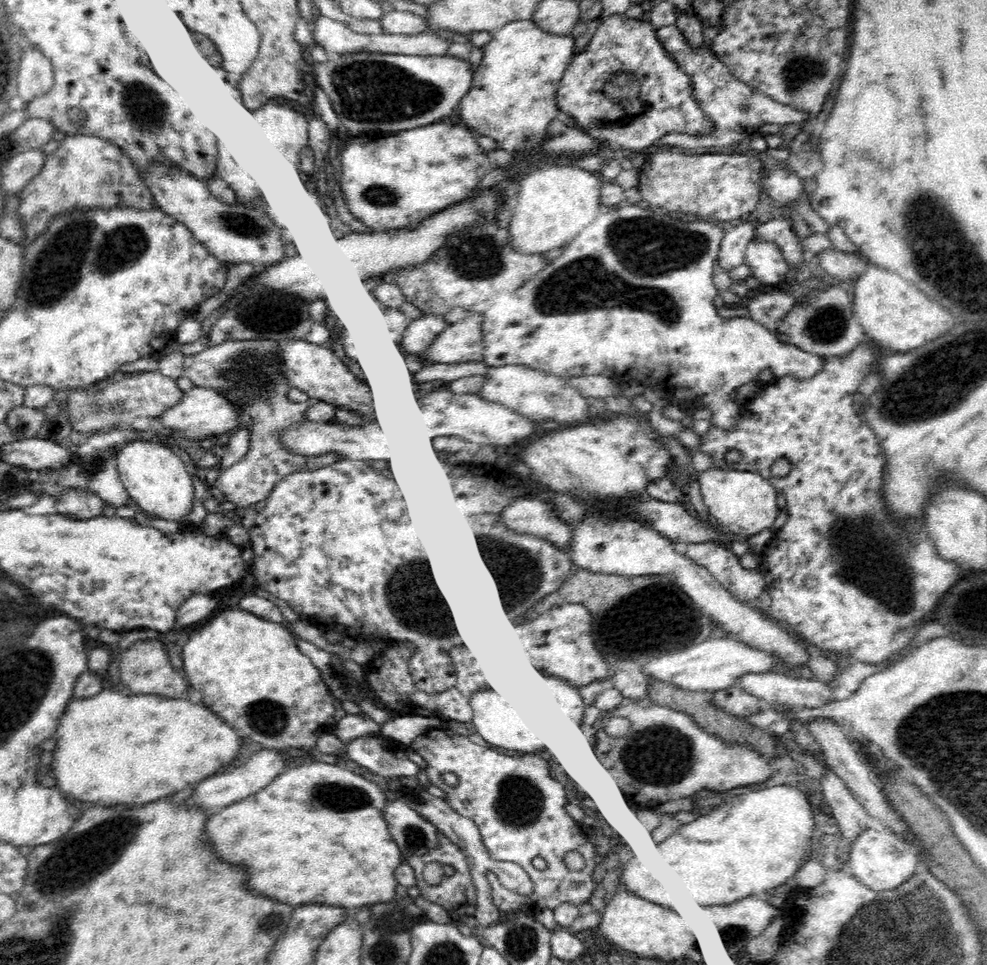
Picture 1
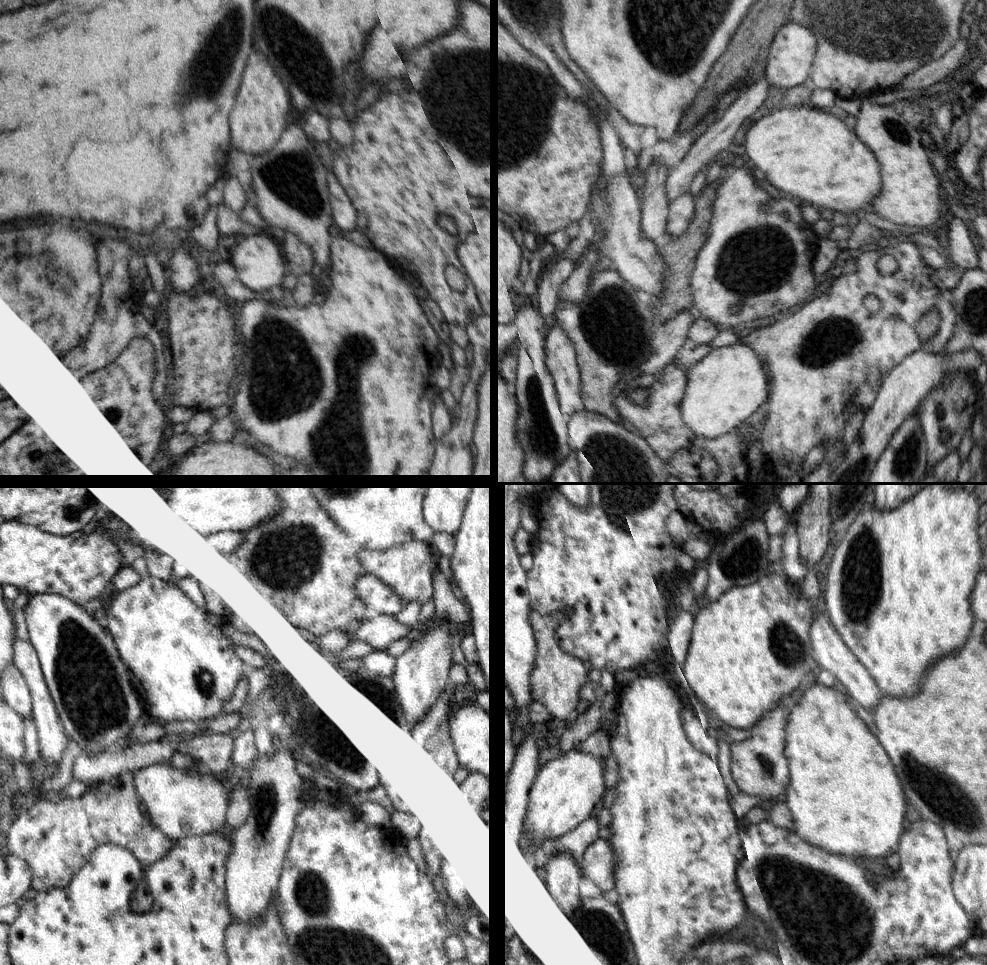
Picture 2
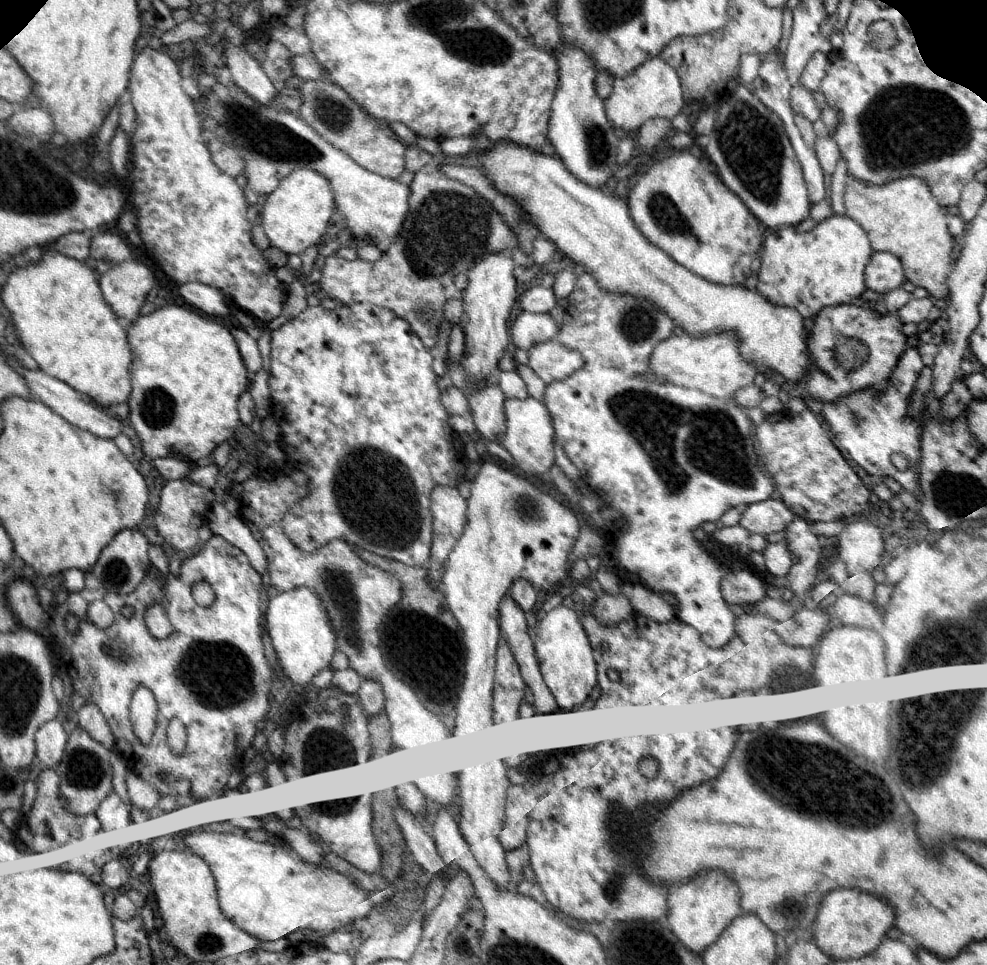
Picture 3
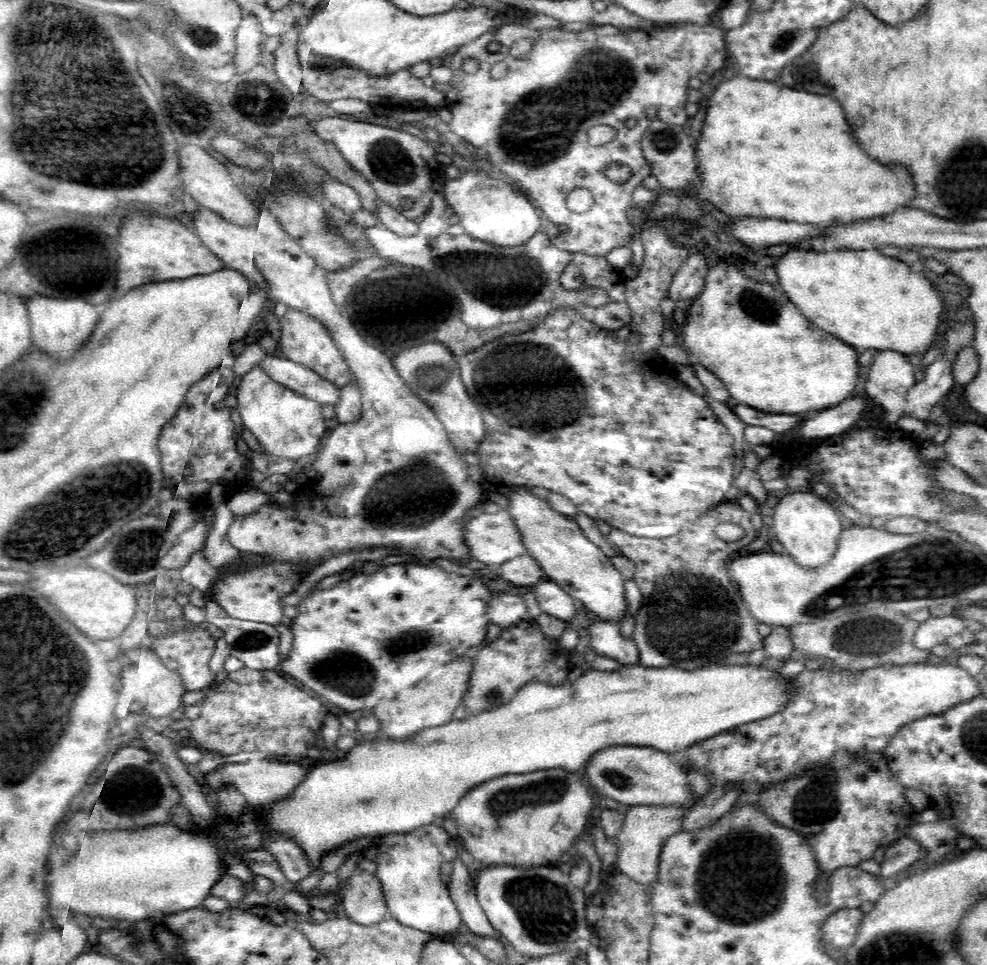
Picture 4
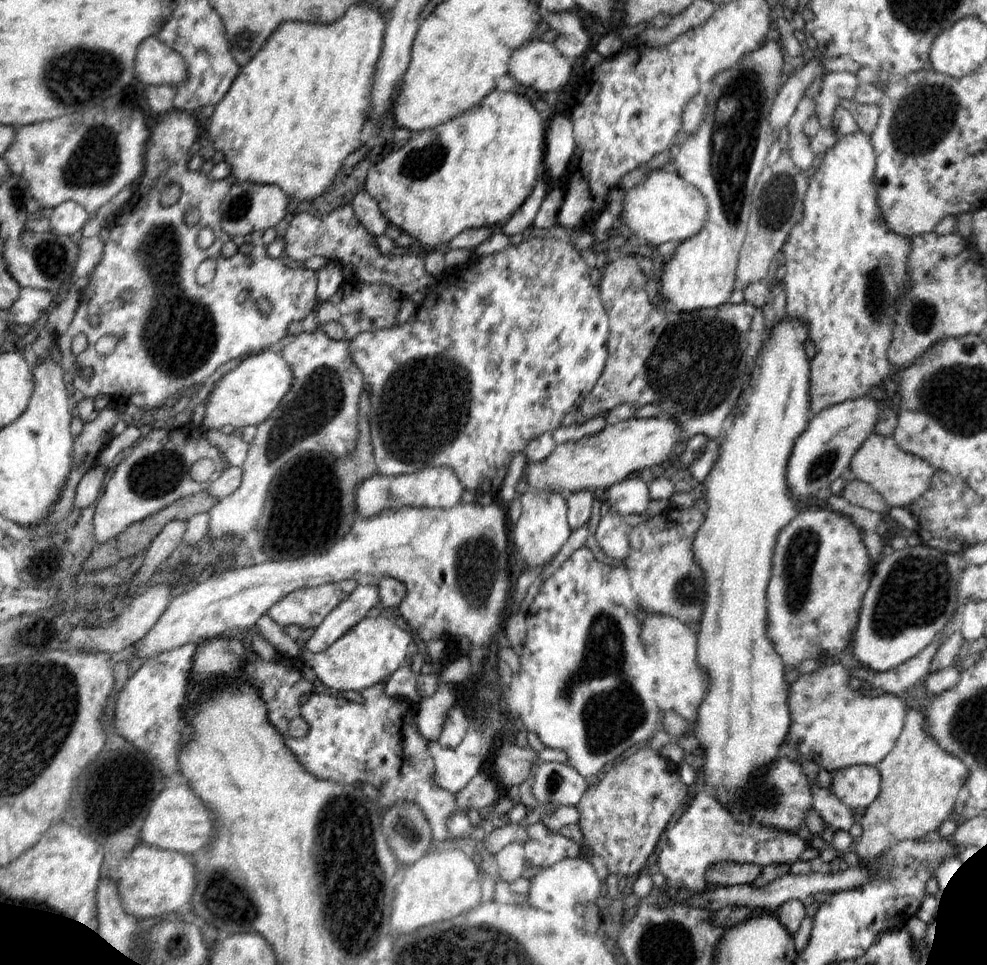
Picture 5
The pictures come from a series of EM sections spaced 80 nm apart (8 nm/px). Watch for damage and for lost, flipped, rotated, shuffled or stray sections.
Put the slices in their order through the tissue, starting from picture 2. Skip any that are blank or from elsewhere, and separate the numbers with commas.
2, 1, 3, 5, 4

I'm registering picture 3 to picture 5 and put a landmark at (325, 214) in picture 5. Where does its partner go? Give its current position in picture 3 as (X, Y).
(163, 499)

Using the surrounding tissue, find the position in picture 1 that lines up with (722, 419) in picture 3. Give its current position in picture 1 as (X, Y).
(619, 227)

